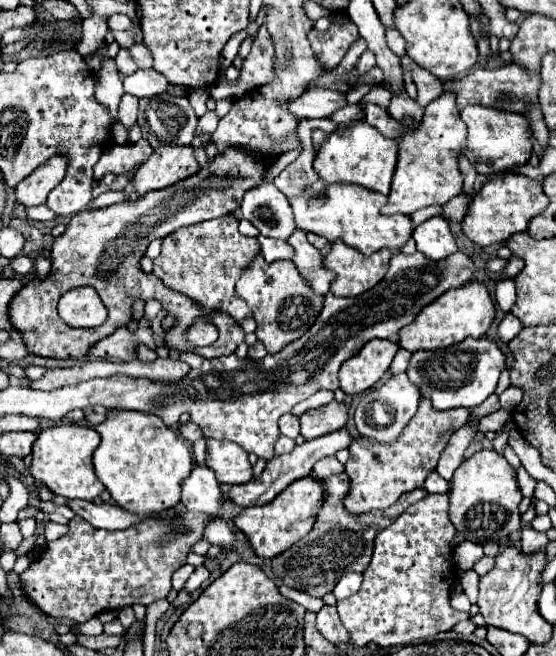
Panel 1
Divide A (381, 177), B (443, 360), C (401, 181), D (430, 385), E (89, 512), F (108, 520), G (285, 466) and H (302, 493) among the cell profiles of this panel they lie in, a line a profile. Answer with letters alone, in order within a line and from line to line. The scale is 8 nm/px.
A
B D
C
E F
G
H

